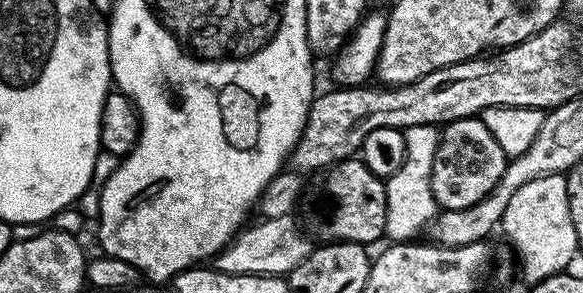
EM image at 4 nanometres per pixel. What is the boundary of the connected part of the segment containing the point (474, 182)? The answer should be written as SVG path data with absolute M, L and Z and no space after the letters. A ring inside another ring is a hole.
M480 117L464 118L448 123L440 131L435 148L435 164L431 164L431 192L441 210L471 208L479 204L499 184L507 159L499 140L487 132Z

